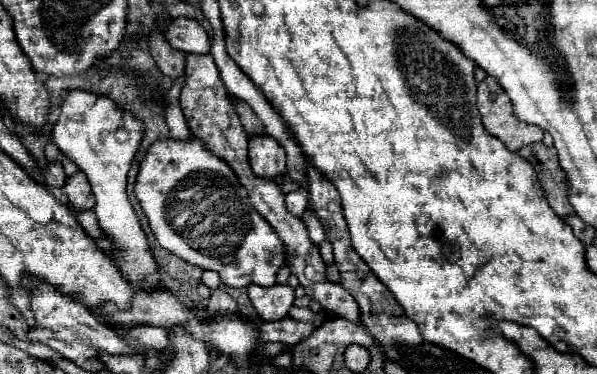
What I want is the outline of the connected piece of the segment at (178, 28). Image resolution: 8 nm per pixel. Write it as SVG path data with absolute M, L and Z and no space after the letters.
M173 18L173 22L163 30L165 40L187 54L209 54L211 42L205 28L193 18Z

